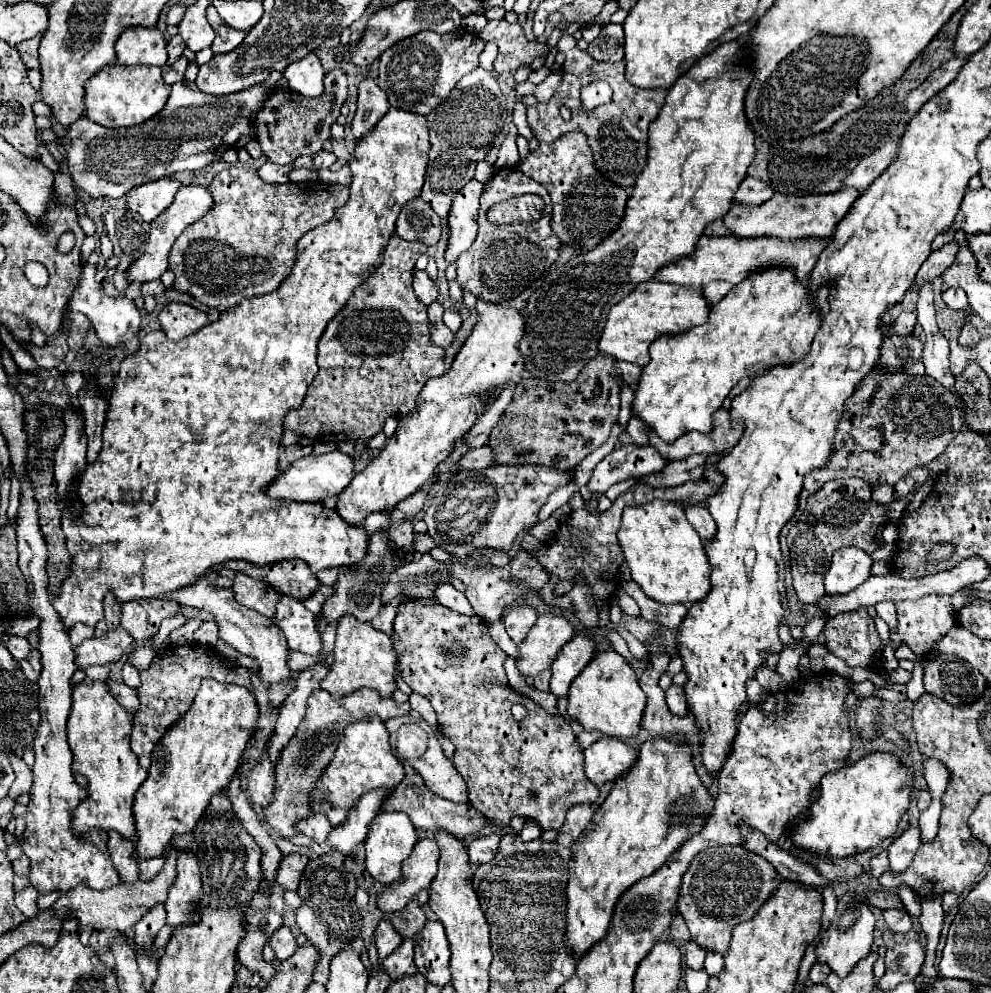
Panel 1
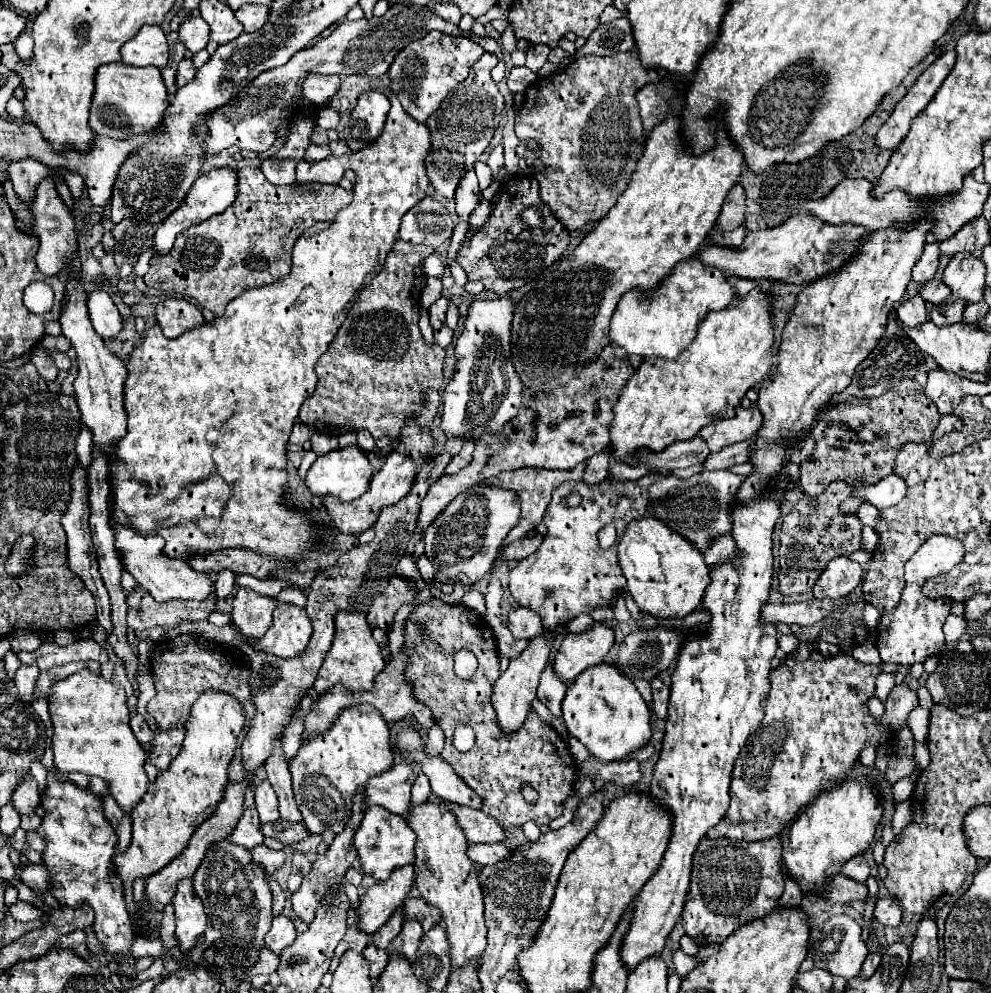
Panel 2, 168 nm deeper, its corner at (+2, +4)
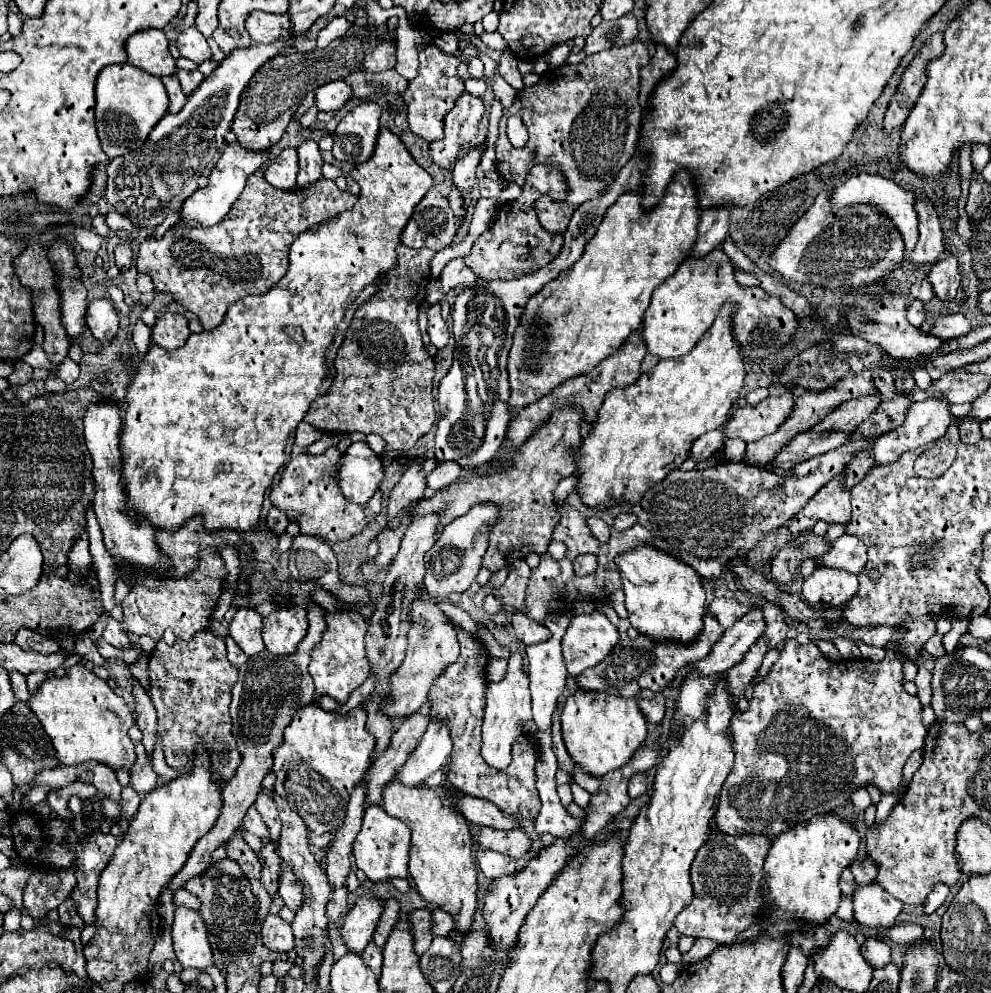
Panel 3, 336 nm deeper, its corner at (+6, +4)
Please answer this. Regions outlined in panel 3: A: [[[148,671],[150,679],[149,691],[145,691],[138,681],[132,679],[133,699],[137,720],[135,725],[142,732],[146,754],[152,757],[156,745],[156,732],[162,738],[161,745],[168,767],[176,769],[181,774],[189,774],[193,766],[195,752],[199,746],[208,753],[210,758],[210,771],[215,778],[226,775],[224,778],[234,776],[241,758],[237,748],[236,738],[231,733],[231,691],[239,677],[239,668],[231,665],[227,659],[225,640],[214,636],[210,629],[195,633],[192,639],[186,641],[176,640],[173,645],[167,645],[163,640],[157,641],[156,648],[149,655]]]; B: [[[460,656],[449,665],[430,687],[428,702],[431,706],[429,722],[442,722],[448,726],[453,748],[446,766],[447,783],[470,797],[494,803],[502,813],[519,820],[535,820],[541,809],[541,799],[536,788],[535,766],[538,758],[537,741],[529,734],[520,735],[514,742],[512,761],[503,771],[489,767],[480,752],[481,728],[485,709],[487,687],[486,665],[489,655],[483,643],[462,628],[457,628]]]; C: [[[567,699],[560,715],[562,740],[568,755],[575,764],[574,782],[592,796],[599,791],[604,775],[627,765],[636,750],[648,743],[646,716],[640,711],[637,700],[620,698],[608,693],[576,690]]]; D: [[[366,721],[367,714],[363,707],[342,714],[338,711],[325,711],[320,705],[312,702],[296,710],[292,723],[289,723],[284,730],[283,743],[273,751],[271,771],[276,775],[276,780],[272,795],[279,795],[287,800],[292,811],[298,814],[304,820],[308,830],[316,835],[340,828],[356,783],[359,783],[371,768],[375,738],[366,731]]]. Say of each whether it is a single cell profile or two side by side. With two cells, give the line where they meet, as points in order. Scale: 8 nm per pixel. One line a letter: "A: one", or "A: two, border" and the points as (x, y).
A: two, border (147, 692), (155, 709), (157, 732)
B: one
C: two, border (575, 765), (577, 764), (586, 773), (600, 779)
D: one

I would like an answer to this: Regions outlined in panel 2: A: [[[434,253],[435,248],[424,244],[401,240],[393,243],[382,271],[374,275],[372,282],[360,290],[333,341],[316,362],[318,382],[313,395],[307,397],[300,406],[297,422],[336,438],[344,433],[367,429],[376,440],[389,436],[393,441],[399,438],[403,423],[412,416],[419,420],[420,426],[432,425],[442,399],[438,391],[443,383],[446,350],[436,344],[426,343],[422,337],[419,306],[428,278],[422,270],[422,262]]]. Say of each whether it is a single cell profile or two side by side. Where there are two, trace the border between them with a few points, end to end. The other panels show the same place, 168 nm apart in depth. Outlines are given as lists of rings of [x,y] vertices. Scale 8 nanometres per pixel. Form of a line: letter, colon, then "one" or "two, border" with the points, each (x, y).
A: one

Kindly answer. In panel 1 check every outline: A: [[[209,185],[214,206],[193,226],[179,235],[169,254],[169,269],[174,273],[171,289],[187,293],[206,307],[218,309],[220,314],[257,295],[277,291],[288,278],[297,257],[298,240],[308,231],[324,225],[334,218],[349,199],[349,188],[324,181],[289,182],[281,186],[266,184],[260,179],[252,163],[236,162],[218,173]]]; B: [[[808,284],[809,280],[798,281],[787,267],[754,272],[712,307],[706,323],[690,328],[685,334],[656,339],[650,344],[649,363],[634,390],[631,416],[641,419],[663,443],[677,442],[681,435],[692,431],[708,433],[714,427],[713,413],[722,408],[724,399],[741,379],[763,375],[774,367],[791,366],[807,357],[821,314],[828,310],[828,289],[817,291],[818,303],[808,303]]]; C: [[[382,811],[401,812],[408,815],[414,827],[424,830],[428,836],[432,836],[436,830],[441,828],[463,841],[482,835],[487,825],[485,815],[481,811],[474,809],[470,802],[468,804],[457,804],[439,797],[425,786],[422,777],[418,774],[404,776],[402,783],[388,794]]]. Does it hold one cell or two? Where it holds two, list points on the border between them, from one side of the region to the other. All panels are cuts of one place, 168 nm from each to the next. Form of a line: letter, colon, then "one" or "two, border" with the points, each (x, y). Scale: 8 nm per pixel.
A: one
B: one
C: one

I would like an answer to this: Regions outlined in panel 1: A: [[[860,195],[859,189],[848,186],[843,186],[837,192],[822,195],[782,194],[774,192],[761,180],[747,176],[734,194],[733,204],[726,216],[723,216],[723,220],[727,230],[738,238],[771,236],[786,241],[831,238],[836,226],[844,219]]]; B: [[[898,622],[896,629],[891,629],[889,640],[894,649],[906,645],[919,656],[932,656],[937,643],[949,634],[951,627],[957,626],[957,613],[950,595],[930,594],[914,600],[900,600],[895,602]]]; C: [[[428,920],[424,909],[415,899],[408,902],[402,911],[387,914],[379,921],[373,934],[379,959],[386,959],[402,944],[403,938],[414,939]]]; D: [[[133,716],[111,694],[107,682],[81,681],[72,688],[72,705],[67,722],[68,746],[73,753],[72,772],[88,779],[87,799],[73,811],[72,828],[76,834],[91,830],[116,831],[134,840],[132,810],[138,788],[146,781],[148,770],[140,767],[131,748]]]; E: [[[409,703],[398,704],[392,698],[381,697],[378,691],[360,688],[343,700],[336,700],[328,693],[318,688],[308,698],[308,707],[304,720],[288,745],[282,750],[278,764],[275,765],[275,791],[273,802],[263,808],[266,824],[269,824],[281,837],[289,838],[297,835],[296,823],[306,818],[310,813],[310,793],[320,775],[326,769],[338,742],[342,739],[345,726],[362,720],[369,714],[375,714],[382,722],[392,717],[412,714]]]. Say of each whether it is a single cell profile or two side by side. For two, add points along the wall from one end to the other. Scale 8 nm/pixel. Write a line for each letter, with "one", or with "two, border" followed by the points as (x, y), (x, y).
A: two, border (775, 192), (759, 204), (733, 203)
B: one
C: two, border (386, 917), (393, 927), (403, 937)
D: one
E: one

